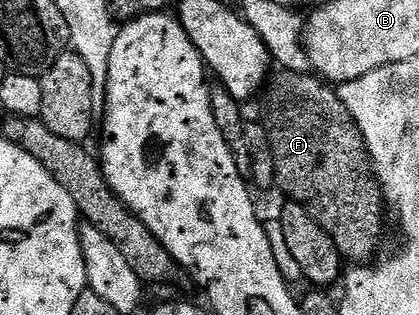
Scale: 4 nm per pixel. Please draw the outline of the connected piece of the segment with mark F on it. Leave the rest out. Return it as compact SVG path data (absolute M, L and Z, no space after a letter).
M282 70L269 79L265 96L264 134L274 157L277 189L279 191L282 189L289 201L299 202L314 217L320 228L324 228L324 232L328 232L328 236L334 239L343 259L354 264L369 263L373 259L370 257L378 250L378 237L382 234L384 195L378 179L374 176L370 153L366 151L366 143L362 140L360 128L340 100L337 89L313 73L301 74L295 70Z

